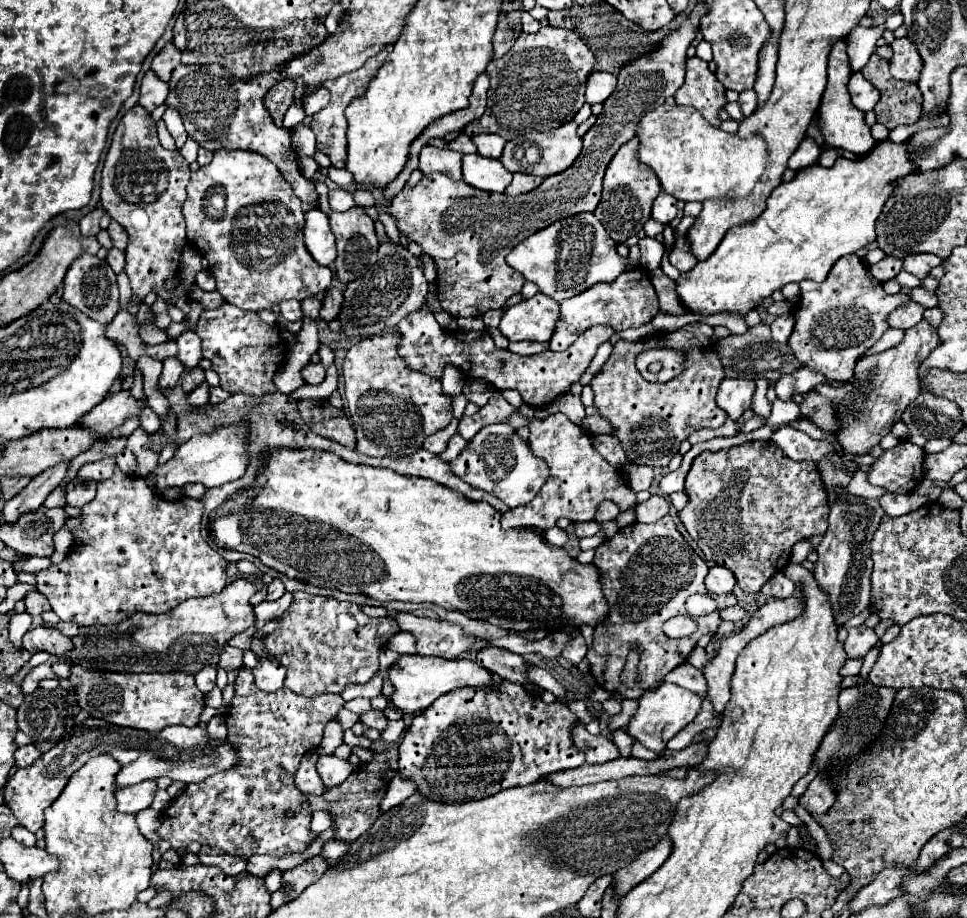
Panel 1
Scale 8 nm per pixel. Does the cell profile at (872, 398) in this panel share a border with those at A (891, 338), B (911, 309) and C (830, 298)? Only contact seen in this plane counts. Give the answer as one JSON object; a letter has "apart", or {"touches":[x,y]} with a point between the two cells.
{"A":{"touches":[889,347]},"B":{"touches":[914,325]},"C":{"touches":[856,362]}}

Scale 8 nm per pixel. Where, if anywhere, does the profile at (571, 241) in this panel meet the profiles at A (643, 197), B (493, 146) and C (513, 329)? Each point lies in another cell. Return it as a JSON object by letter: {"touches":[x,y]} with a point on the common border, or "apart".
{"A":{"touches":[604,228]},"B":"apart","C":{"touches":[549,296]}}

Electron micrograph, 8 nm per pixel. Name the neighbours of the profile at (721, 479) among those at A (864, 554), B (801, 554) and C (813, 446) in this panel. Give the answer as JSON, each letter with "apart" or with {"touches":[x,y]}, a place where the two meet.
{"A":{"touches":[827,518]},"B":{"touches":[793,545]},"C":{"touches":[788,456]}}

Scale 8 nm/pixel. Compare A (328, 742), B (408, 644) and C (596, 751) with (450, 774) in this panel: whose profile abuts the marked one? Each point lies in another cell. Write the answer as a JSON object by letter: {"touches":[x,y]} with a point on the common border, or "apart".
{"A":"apart","B":"apart","C":{"touches":[575,745]}}

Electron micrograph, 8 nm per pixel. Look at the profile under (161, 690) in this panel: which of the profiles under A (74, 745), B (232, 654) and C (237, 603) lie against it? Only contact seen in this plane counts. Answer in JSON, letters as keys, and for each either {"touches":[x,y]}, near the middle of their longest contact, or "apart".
{"A":{"touches":[141,729]},"B":"apart","C":{"touches":[131,673]}}

